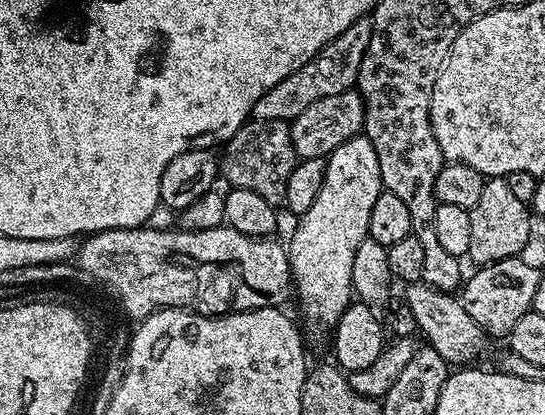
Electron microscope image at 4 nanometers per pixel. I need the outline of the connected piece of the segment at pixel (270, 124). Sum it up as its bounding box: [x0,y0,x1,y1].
[218,119,298,205]

